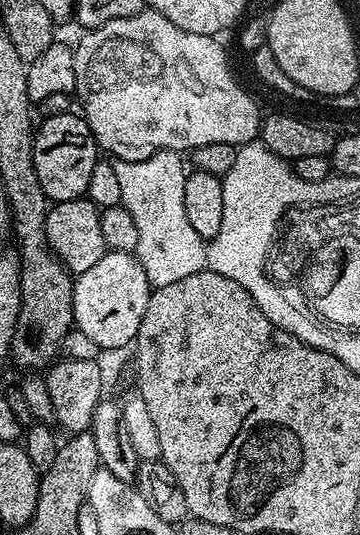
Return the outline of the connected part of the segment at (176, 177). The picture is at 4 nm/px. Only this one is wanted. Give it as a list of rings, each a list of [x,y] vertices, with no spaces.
[[[165,149],[143,161],[114,161],[121,205],[136,222],[138,242],[133,254],[154,289],[188,279],[188,275],[196,275],[206,268],[207,242],[196,235],[184,211],[184,183],[188,169],[182,166],[182,157],[179,150]]]

